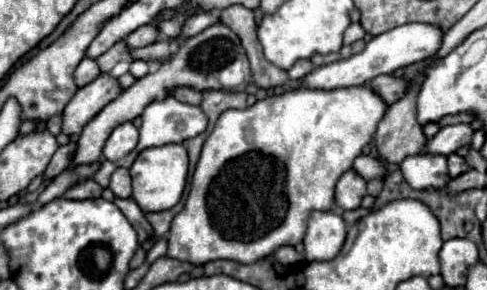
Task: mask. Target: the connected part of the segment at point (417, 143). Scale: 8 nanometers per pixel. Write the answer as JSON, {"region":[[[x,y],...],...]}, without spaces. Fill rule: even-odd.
{"region":[[[424,74],[410,86],[406,96],[392,104],[378,124],[374,146],[378,158],[388,164],[400,164],[404,158],[420,154],[428,138],[422,132],[422,126],[416,122],[416,96]]]}

